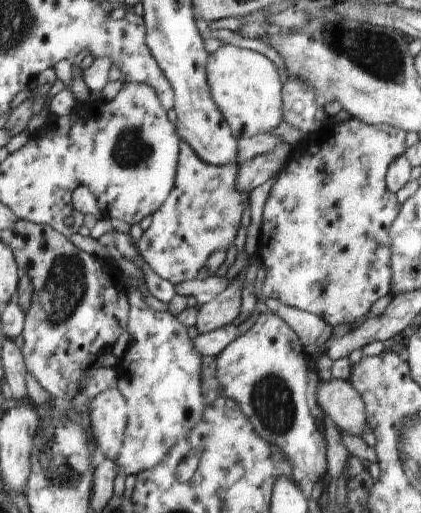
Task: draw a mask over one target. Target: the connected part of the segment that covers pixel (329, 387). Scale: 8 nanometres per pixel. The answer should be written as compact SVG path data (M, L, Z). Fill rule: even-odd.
M330 378L319 381L316 399L324 415L344 434L361 435L366 424L366 411L361 396L349 380Z

